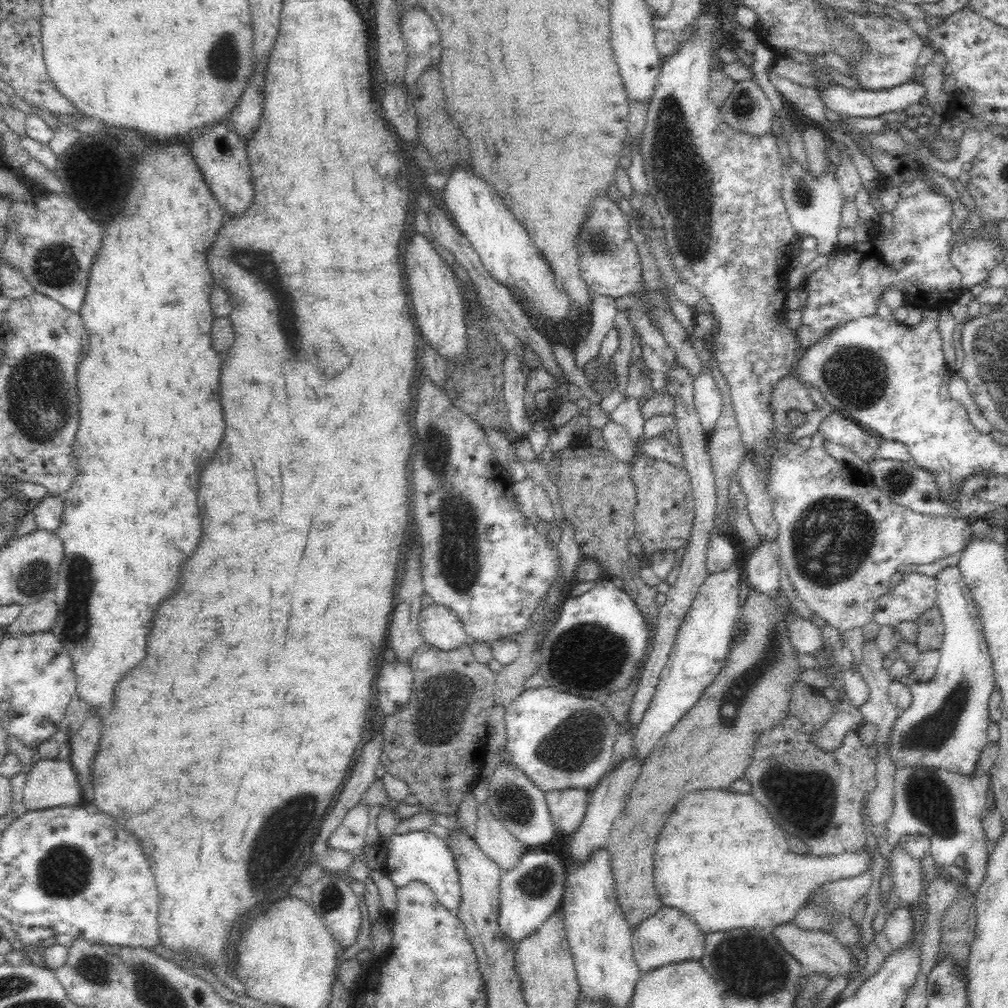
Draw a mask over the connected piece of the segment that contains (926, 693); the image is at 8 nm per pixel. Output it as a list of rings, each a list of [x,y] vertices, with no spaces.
[[[946,566],[934,578],[937,581],[937,606],[944,623],[943,640],[938,650],[939,666],[936,668],[936,674],[928,682],[909,685],[913,701],[906,710],[899,713],[896,722],[892,724],[886,753],[896,768],[944,769],[969,776],[974,772],[974,764],[989,742],[986,728],[988,728],[989,700],[995,689],[993,663],[989,656],[989,646],[978,609],[960,567]]]

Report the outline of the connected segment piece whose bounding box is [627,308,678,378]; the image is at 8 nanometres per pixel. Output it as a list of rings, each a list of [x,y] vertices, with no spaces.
[[[628,309],[630,325],[633,326],[633,332],[640,334],[640,344],[643,350],[643,362],[648,373],[663,372],[667,376],[672,369],[678,366],[676,353],[650,322],[646,309]]]

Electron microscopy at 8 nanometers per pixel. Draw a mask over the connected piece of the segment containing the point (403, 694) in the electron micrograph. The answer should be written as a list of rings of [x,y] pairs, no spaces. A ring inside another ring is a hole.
[[[400,661],[384,662],[376,677],[375,702],[386,716],[400,712],[411,697],[414,675],[411,665]]]

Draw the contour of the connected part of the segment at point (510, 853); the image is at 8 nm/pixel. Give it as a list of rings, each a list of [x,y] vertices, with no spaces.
[[[486,804],[477,805],[477,811],[475,834],[477,845],[502,871],[512,870],[520,862],[520,857],[526,852],[527,846],[493,815]]]

